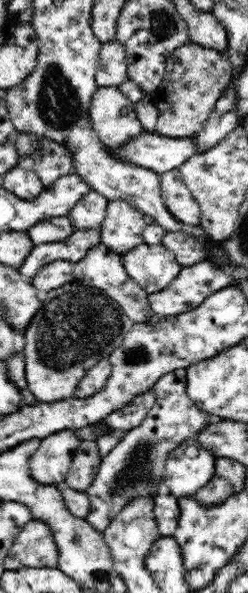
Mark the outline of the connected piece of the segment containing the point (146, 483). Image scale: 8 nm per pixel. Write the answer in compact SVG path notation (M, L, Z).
M184 368L166 373L158 379L154 387L156 401L146 414L146 419L126 431L113 451L102 458L94 482L85 492L90 500L91 509L87 523L96 531L103 532L110 526L114 517L130 505L133 499L161 492L165 462L168 455L187 439L196 437L208 424L215 420L210 413L194 404L186 392L186 370Z

